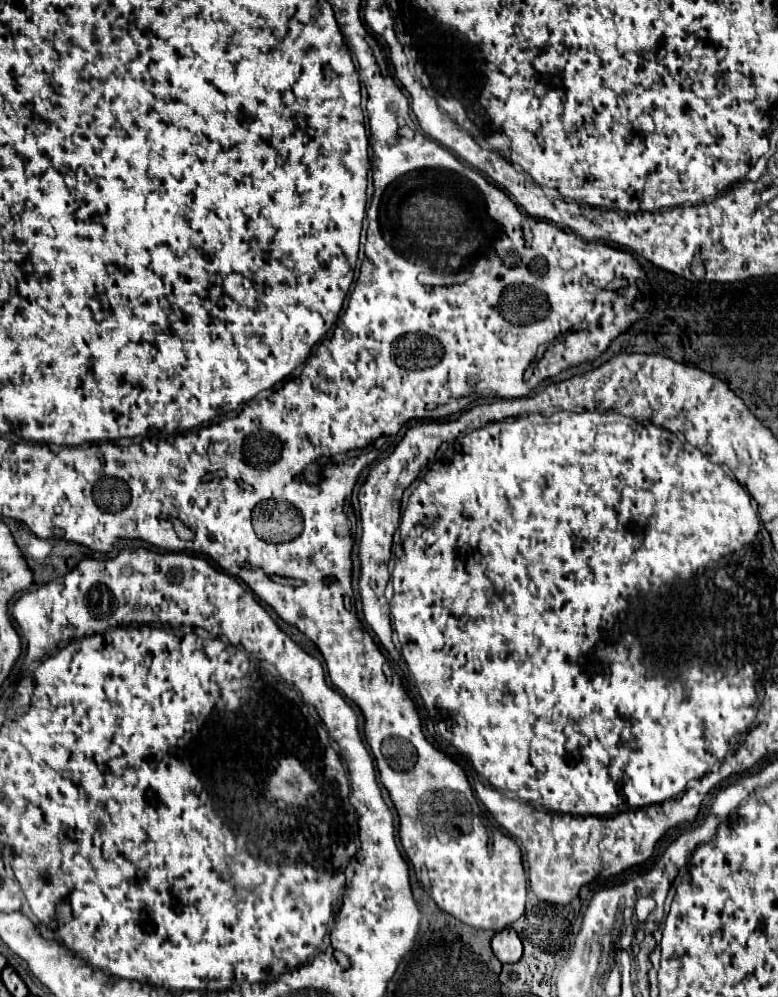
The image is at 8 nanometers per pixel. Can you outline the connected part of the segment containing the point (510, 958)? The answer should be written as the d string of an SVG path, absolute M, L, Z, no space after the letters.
M511 926L503 928L501 932L497 932L497 934L493 936L491 946L493 946L495 956L497 956L501 962L505 962L505 964L519 962L519 958L521 958L521 954L523 954L523 944L521 944L517 932L515 932Z

